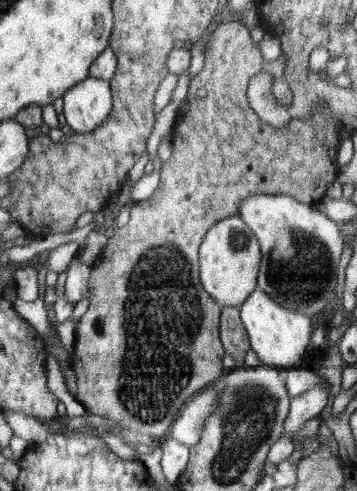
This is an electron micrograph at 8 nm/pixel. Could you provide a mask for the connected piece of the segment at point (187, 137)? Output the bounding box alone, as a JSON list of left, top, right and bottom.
[69,19,339,439]

